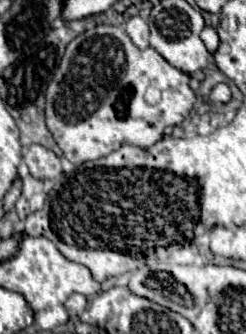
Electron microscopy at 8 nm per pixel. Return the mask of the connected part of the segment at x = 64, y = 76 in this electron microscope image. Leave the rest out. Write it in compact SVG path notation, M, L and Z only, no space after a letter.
M98 25L78 35L48 83L46 89L46 125L52 131L64 157L72 163L106 157L120 145L130 143L136 147L152 147L162 139L166 127L180 125L196 101L194 91L188 87L188 75L174 69L156 49L138 49L124 29L112 25Z

